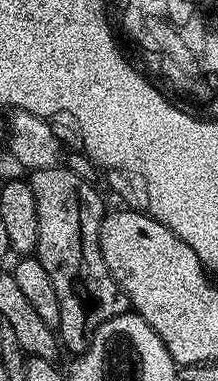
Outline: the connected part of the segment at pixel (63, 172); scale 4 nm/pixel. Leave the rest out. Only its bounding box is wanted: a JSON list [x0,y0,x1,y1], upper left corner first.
[29,165,95,353]

